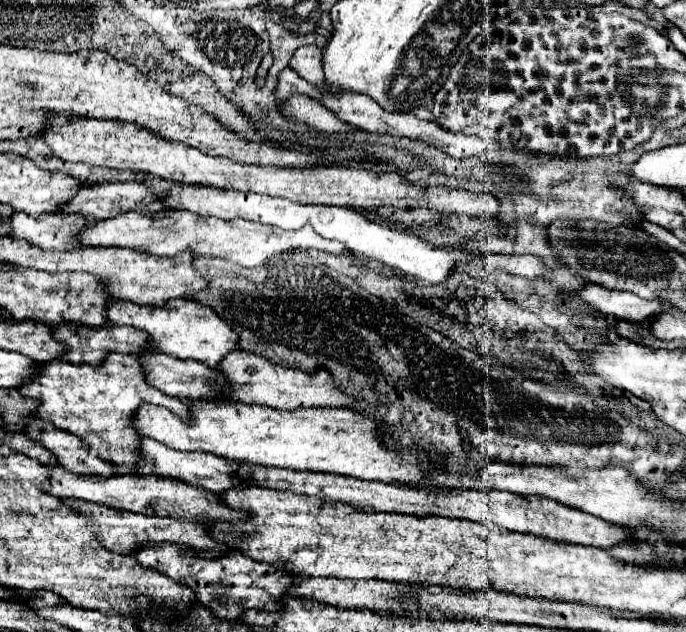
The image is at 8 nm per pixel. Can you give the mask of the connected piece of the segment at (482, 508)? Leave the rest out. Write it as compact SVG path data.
M248 466L256 486L270 488L270 490L290 490L294 494L304 496L318 496L324 502L342 502L350 504L356 510L384 510L384 512L398 512L398 514L436 514L446 518L468 518L476 522L494 522L506 530L514 532L528 532L538 534L544 538L552 538L558 542L572 542L596 548L608 548L628 538L628 532L616 524L604 522L592 514L582 510L568 508L560 502L538 498L538 496L520 496L512 492L500 490L456 490L446 494L440 492L426 492L426 490L412 490L408 486L396 486L376 480L362 480L350 478L340 474L320 474L320 472L296 472L296 470L282 470L282 468L268 468L268 466Z

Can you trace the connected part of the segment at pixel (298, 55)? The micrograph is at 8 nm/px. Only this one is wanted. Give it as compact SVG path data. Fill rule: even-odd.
M300 46L290 60L290 68L304 80L320 86L320 78L324 78L324 72L320 70L320 48Z

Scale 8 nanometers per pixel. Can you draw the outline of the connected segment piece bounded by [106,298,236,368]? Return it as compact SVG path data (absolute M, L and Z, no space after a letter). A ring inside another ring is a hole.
M176 298L164 306L138 306L128 300L122 300L120 304L118 300L112 300L106 306L106 318L110 324L128 324L144 330L150 336L148 344L158 352L168 352L182 360L198 360L210 368L214 368L224 354L236 350L236 334L232 334L226 322L220 320L212 308L196 304L194 300Z

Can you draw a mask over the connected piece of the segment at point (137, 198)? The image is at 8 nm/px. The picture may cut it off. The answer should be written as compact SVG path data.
M152 178L152 180L142 180L142 182L96 182L96 184L86 184L80 186L80 190L76 192L76 196L62 204L58 212L54 214L76 214L76 216L84 216L90 220L104 220L104 218L112 218L124 212L156 212L162 210L164 204L156 198L160 192L170 190L174 184L162 178Z

